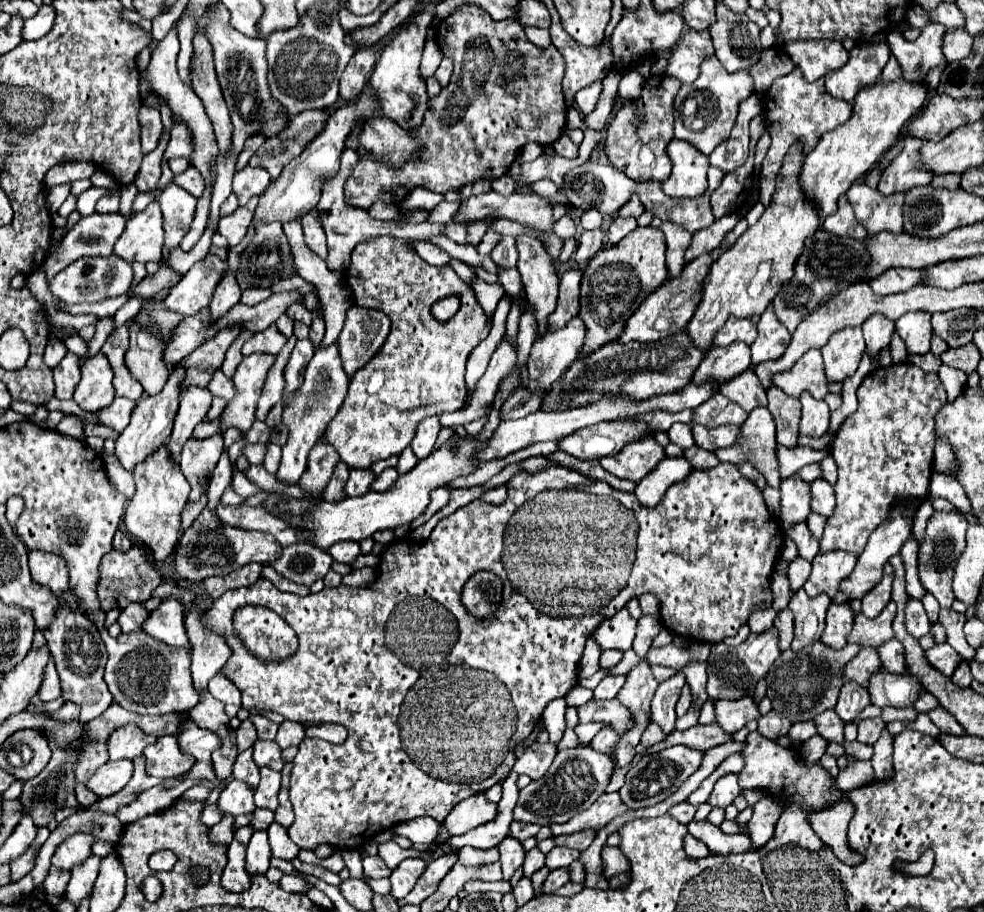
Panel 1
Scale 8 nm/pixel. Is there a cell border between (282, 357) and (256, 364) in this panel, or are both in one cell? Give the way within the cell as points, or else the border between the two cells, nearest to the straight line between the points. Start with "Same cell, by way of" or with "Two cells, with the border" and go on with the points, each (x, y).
Two cells, with the border (257, 422), (255, 420), (256, 403), (258, 402), (260, 395), (262, 394), (262, 389), (264, 388), (270, 367), (274, 365), (276, 356)

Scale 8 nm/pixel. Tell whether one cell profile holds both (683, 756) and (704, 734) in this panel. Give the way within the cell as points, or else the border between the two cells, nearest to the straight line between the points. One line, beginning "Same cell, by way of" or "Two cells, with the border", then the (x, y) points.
Two cells, with the border (644, 753), (659, 753), (664, 749), (675, 747), (678, 745), (683, 745), (684, 747), (690, 747), (690, 749), (697, 749), (698, 751), (704, 752)

